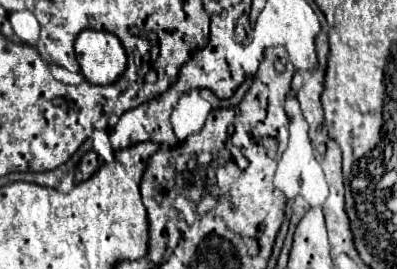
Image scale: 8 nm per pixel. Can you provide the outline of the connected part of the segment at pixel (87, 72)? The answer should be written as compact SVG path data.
M91 28L77 36L75 54L85 80L91 84L115 82L127 64L127 56L119 38L111 32Z

